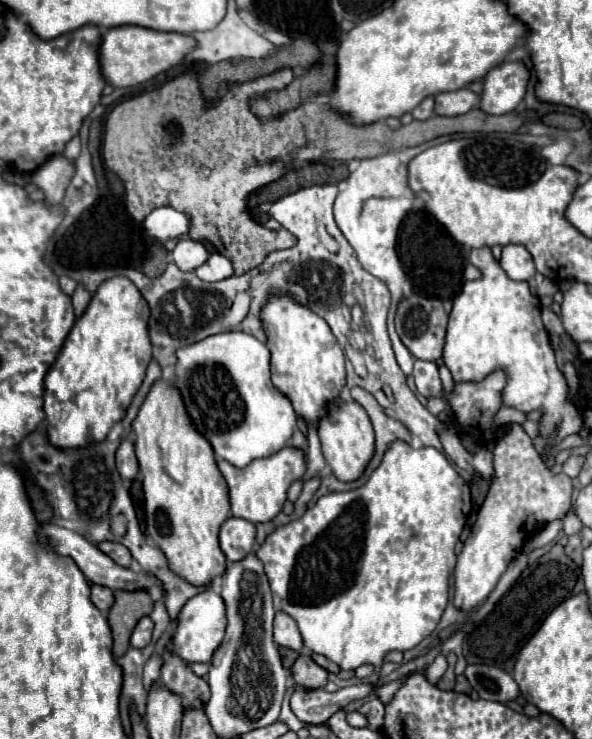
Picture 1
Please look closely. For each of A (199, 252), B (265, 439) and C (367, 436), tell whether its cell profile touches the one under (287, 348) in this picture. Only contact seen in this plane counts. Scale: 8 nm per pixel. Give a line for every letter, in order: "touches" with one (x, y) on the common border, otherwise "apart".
A: apart
B: touches (276, 388)
C: touches (325, 411)

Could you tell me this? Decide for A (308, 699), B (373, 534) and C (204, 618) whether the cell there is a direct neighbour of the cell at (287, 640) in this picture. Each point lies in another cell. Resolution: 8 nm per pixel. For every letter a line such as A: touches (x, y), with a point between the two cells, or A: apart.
A: apart
B: touches (296, 626)
C: apart

